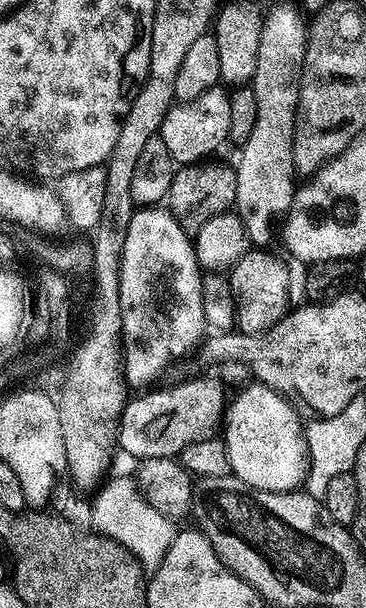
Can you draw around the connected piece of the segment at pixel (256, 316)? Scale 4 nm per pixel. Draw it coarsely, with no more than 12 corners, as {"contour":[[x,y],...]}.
{"contour":[[262,248],[229,271],[235,329],[269,331],[289,312],[291,273]]}

